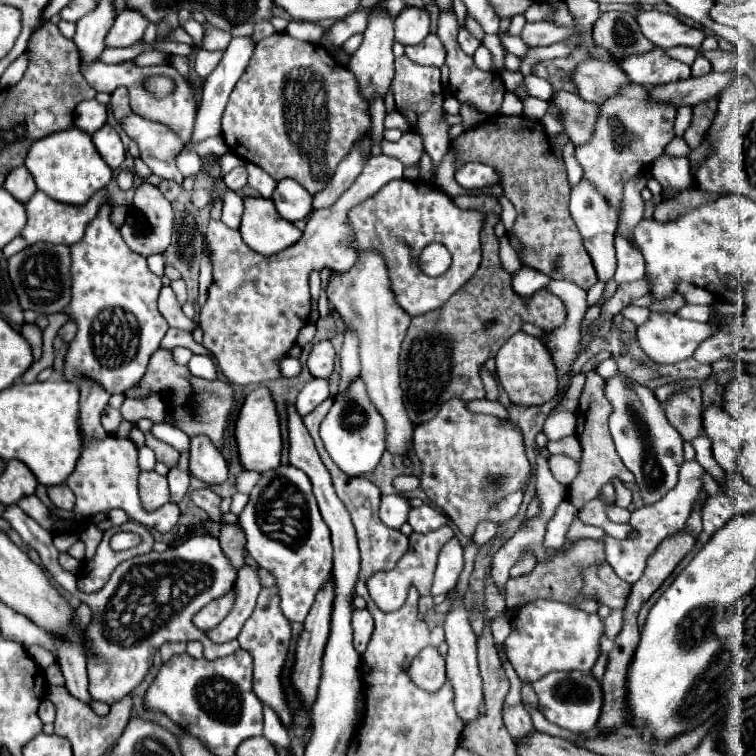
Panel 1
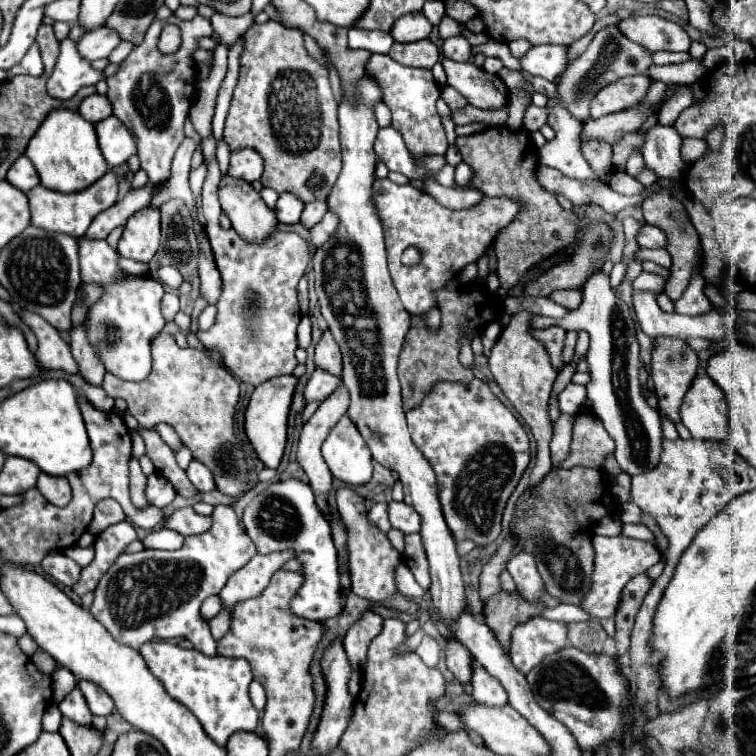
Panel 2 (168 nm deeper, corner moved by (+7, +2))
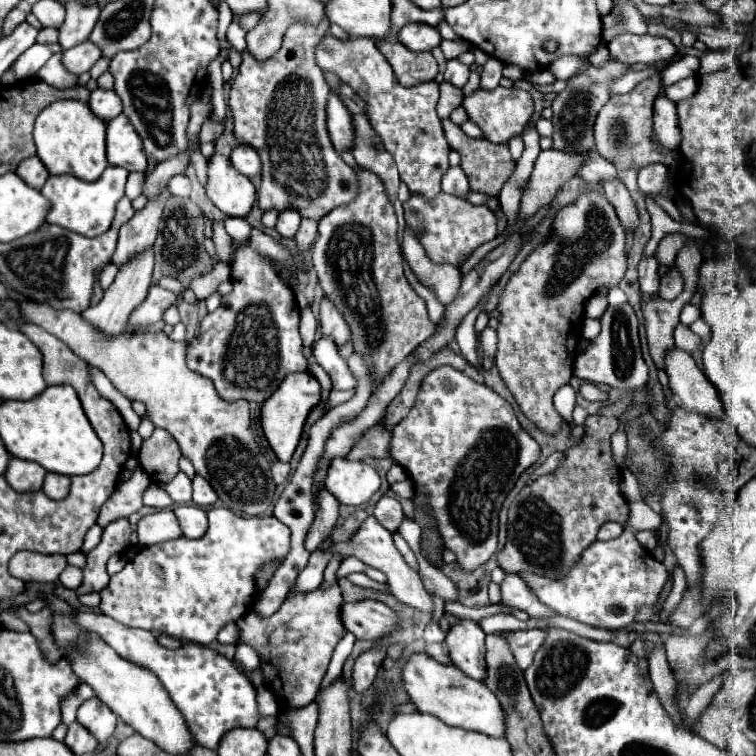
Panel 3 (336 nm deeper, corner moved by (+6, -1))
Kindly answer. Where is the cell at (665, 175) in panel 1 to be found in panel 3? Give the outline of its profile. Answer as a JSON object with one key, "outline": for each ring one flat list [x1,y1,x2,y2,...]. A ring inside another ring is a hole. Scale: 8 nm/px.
{"outline":[[658,93,654,99,654,141,672,151,680,143,676,105,664,93]]}

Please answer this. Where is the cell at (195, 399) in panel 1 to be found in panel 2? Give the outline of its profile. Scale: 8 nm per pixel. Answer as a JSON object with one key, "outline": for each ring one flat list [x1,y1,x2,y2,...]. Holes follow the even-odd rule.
{"outline":[[161,332,157,340,153,340,151,352,153,370,145,380,125,382,117,380,113,374,105,374,103,390,111,398,123,398,127,402,127,412,133,414,143,428,147,428,147,422,167,422,173,426,183,444,187,444,193,452,193,458,205,462,205,466,213,472,217,490,225,496,241,494,245,490,249,466,241,456,233,434,239,382,225,370,217,352,179,348,175,338,167,332]]}

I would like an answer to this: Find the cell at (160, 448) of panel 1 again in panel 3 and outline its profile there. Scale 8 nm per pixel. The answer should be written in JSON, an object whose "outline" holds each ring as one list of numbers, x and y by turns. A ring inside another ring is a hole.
{"outline":[[154,429,154,433,142,443,138,451,138,461,150,481,168,483,180,471,180,447,168,431]]}

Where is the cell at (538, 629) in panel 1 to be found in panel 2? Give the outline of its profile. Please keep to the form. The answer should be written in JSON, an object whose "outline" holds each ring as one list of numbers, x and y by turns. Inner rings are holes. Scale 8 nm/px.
{"outline":[[533,616,511,632,509,654,515,668,523,674,531,672,547,656,567,646,567,624]]}

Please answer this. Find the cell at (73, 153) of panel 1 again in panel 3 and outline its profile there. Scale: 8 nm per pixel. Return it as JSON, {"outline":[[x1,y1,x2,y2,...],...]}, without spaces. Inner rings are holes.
{"outline":[[70,99,48,105,34,125,34,143,38,157,52,175,76,175,84,181,96,181,108,167,106,161,106,121,96,117,86,101]]}

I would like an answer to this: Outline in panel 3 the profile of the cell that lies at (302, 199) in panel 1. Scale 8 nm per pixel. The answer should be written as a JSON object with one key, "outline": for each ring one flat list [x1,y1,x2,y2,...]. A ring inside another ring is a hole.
{"outline":[[282,211,280,215,278,215,278,223,276,223,276,231,282,235,282,237,286,237,286,239,292,239,294,235,296,235,296,231,300,229,300,215,298,215,298,211]]}

